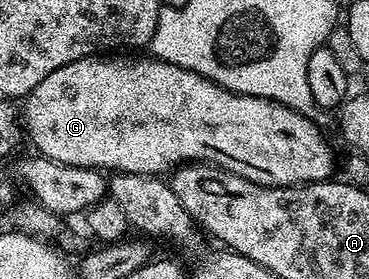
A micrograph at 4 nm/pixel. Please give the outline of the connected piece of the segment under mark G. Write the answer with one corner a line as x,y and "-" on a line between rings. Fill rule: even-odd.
95,55
68,63
64,67
60,67
60,71
52,71
52,75
48,75
48,79
44,79
44,83
40,83
26,96
20,109
25,136
28,141
30,137
31,143
38,148
35,150
41,156
65,165
75,165
99,171
113,171
114,173
135,173
149,177
169,174
175,167
187,163
216,165
218,168
226,169
244,179
255,181
258,185
306,185
309,181
328,181
335,176
334,153
330,150
325,135
318,130
317,123
310,121
314,119
311,119
307,114
298,113
295,109
289,109
286,105
269,101
263,97
234,93
231,89
225,89
215,81
201,77
198,73
188,71
184,67
176,67
167,61
159,61
153,56
138,56
142,55

